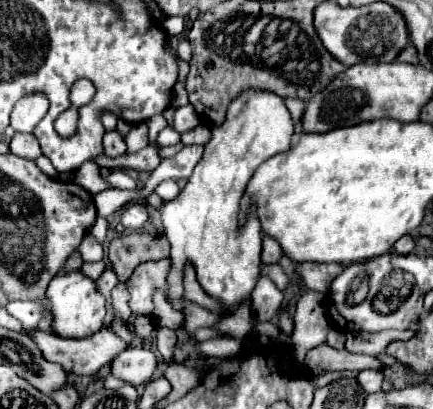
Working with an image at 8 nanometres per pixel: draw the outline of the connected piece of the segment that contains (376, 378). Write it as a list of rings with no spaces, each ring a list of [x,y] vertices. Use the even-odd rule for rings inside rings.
[[[364,369],[358,373],[356,381],[362,385],[362,389],[366,393],[378,393],[382,387],[382,371],[374,371],[374,369]]]

